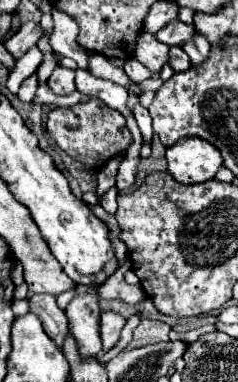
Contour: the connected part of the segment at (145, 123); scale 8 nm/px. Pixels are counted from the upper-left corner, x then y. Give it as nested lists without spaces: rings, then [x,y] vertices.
[[[137,102],[135,108],[133,108],[133,116],[135,116],[137,124],[139,124],[139,130],[141,130],[143,138],[149,142],[149,140],[153,138],[153,128],[151,128],[151,116],[149,116],[147,108],[143,108],[143,106]]]

